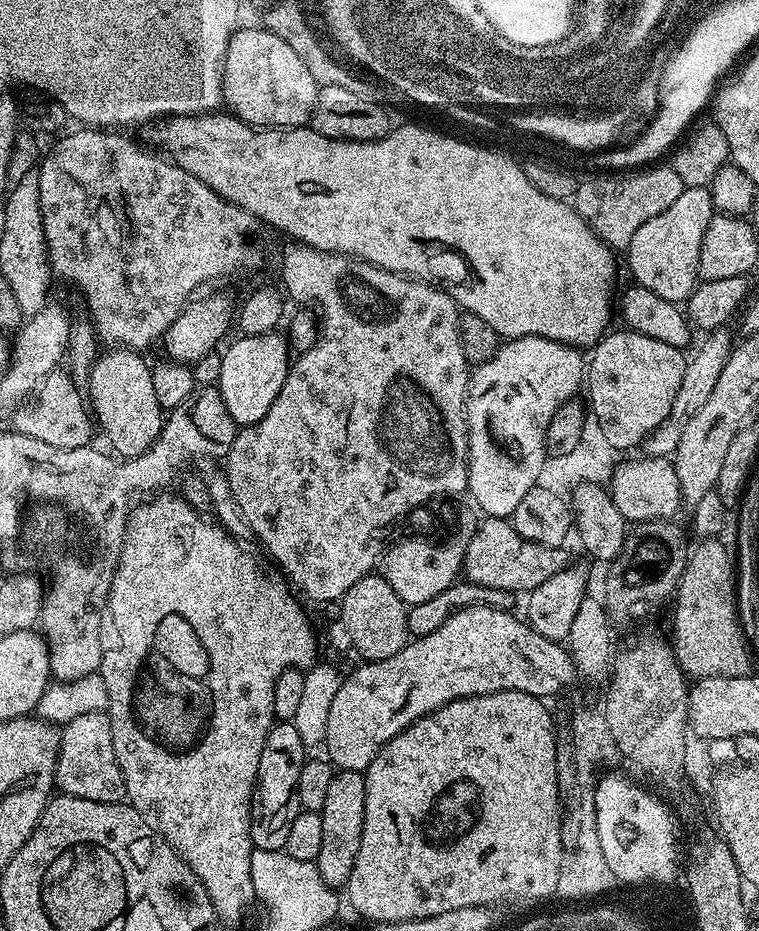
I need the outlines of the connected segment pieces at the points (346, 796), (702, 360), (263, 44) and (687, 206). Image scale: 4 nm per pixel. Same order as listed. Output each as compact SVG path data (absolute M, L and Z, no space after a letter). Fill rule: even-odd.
M337 771L326 789L326 803L319 814L322 818L322 846L314 863L326 883L340 890L347 885L358 858L358 846L362 846L362 822L366 818L364 772Z
M709 331L705 335L708 337L701 342L700 349L685 363L682 386L678 386L678 395L674 398L674 406L670 406L670 414L638 446L644 456L671 457L678 442L682 442L682 430L686 430L690 418L694 418L694 414L698 414L698 409L710 399L710 393L718 383L718 374L722 374L722 366L726 366L734 347L731 334L724 331Z
M237 27L224 55L224 72L230 72L230 80L224 80L223 103L231 115L245 124L259 130L303 128L311 121L316 105L315 80L303 64L302 58L267 28ZM242 90L250 90L250 98L246 98L246 92Z
M685 187L678 199L662 214L638 226L626 249L628 268L639 287L666 298L672 304L687 301L700 280L698 264L702 238L714 215L712 194L708 188Z

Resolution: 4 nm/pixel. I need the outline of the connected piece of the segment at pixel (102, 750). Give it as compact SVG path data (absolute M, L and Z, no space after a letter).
M72 726L66 732L66 746L61 747L56 763L56 788L65 796L86 798L90 802L119 804L125 799L122 770L114 758L112 730Z

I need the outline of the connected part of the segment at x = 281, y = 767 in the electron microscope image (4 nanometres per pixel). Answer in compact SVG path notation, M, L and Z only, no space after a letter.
M292 722L273 723L268 732L266 746L262 746L262 758L256 775L256 791L252 793L252 825L250 834L256 848L267 852L283 849L290 825L302 811L298 798L298 774L306 759L301 729Z

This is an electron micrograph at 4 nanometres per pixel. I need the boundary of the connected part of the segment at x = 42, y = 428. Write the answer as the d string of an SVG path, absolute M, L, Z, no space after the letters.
M58 366L37 389L34 404L21 405L13 412L11 427L26 437L38 438L59 449L80 449L89 445L94 424L83 393L79 392L69 372Z

